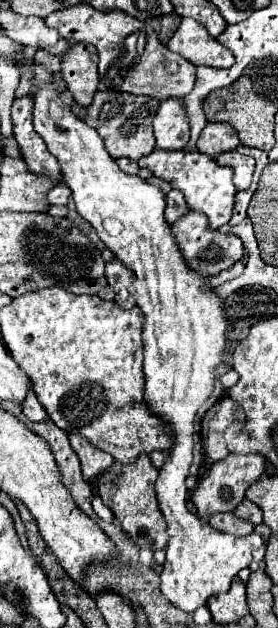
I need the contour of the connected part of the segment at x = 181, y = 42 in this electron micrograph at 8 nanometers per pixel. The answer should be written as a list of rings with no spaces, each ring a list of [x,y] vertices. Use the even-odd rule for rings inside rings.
[[[184,18],[174,36],[168,42],[172,52],[182,54],[194,66],[214,66],[214,68],[230,68],[234,64],[232,52],[222,46],[216,38],[208,34],[200,22]]]

